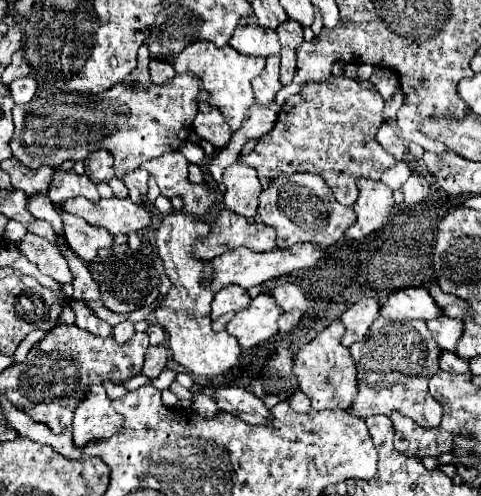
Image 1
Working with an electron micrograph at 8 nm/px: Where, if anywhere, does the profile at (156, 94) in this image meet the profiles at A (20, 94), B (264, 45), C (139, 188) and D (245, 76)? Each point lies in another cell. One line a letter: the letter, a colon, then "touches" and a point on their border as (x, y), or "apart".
A: touches (28, 101)
B: apart
C: touches (129, 172)
D: touches (195, 75)

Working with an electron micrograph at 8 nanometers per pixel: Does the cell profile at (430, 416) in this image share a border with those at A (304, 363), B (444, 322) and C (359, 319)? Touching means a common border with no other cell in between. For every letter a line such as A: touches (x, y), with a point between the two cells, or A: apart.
A: touches (355, 377)
B: touches (432, 337)
C: touches (366, 333)

